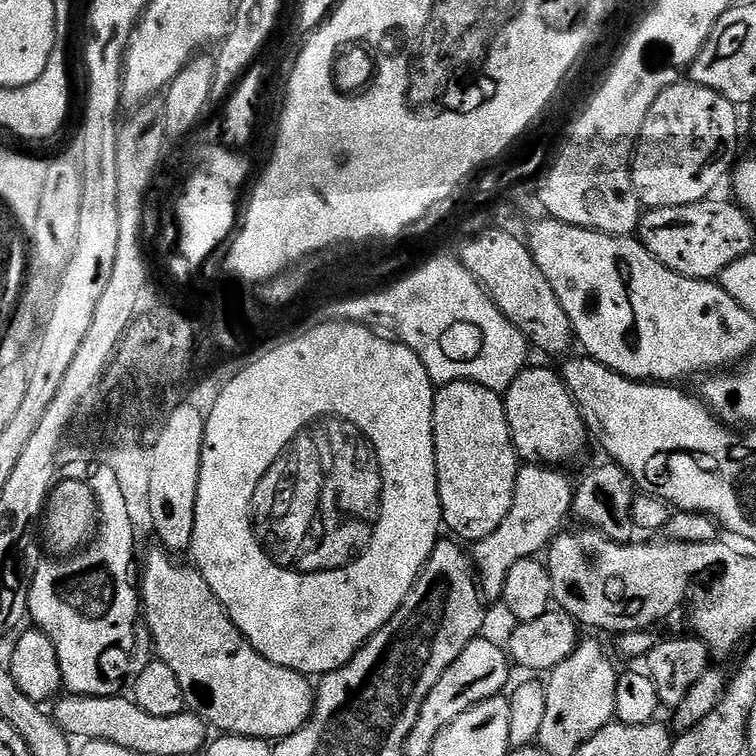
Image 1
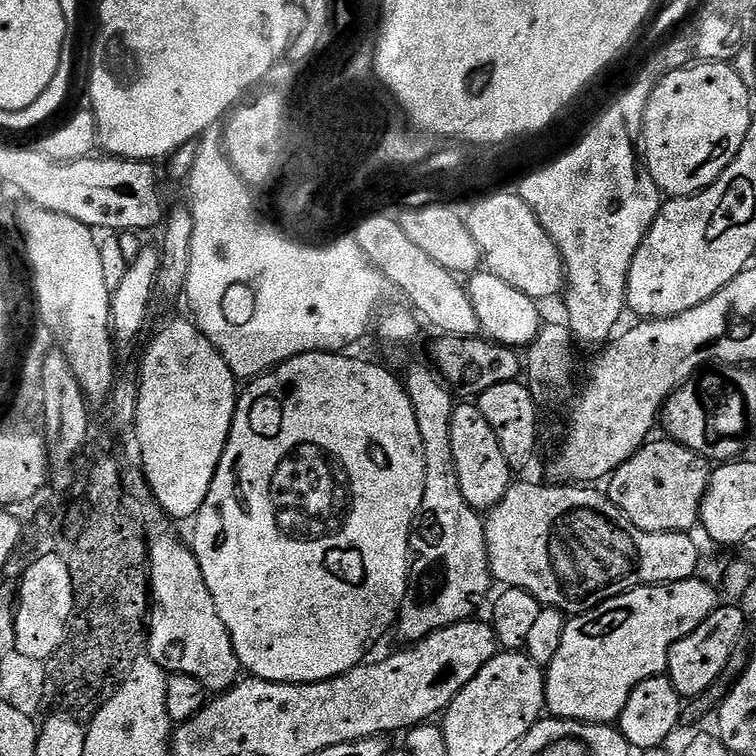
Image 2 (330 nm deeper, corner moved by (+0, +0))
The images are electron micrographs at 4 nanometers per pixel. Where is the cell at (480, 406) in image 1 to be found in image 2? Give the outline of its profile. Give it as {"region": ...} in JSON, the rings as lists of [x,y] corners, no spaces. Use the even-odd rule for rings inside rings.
{"region":[[[472,402],[457,403],[452,411],[450,426],[450,446],[454,446],[454,466],[458,466],[458,486],[462,486],[462,498],[477,512],[484,514],[496,508],[502,502],[506,490],[514,483],[512,467],[506,462],[506,454],[502,454],[502,446],[498,446],[498,438],[494,438],[494,430],[490,430],[490,422],[482,418],[479,407]]]}

